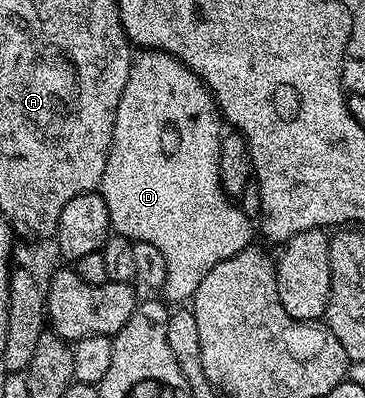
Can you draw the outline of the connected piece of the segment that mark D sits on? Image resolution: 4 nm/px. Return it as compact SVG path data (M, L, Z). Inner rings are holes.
M148 51L139 52L131 60L128 83L124 83L124 95L120 95L120 103L116 107L112 143L106 156L100 192L108 207L110 228L117 236L127 237L132 242L152 243L153 246L158 247L163 252L167 263L167 279L164 286L164 293L166 294L164 294L164 297L170 303L173 303L173 301L180 301L176 303L189 302L193 298L196 287L200 287L201 281L204 280L204 275L208 275L208 271L212 271L212 267L216 267L216 263L224 263L224 259L232 259L232 255L251 248L253 241L250 240L253 239L254 233L256 237L255 222L246 217L241 207L227 197L226 192L222 190L220 183L220 143L222 142L223 132L224 118L218 112L218 107L202 107L202 105L194 105L194 103L184 101L184 85L164 85L158 67L148 59Z

